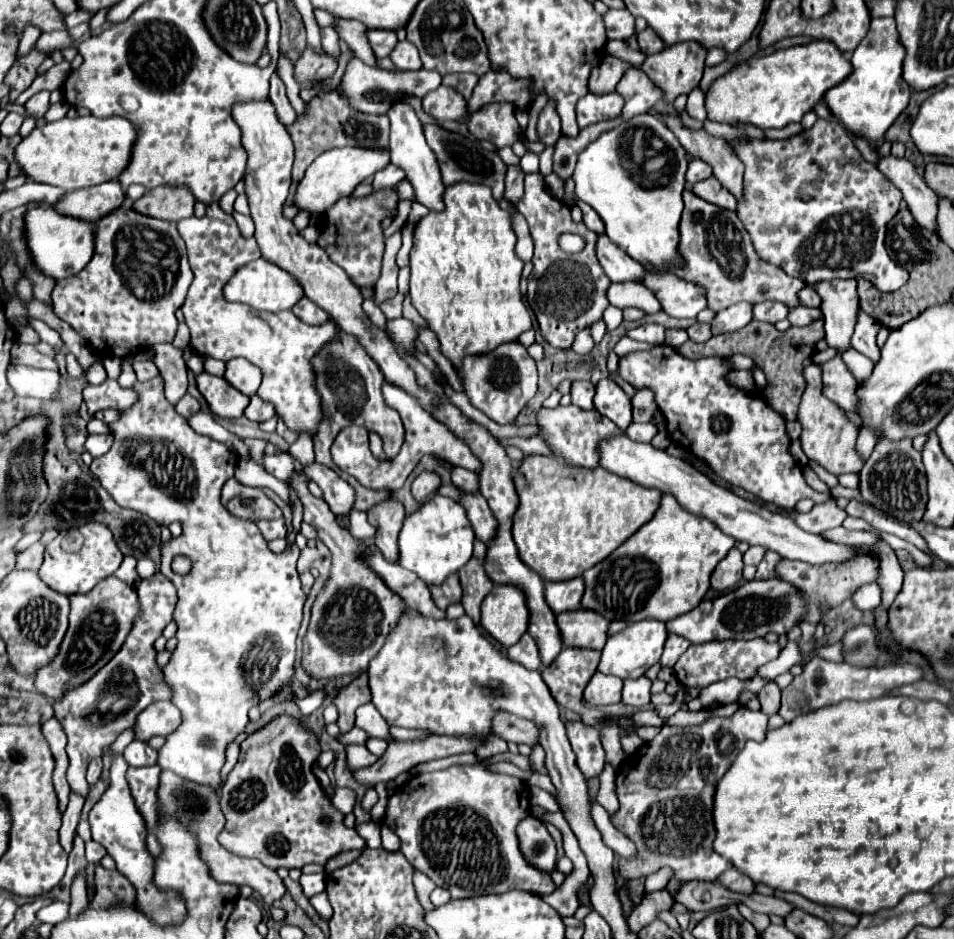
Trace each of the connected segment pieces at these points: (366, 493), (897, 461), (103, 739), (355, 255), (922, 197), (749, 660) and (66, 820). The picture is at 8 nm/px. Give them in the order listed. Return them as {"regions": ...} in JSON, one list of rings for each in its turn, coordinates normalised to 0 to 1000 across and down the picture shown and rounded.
{"regions":[[[[367,507],[367,515],[373,520],[373,543],[386,543],[390,539],[394,539],[400,532],[407,532],[409,522],[390,522],[390,520],[382,520],[373,509]]],[[[925,469],[922,473],[918,473],[914,486],[908,490],[899,507],[901,507],[899,522],[906,535],[916,539],[925,547],[935,550],[950,558],[966,554],[973,535],[971,507],[969,507],[969,494],[964,490],[964,481],[958,479],[954,469],[943,469],[943,471]]],[[[164,609],[164,613],[147,618],[143,630],[147,637],[149,654],[147,660],[143,660],[143,665],[138,667],[138,673],[134,675],[124,696],[92,726],[78,731],[61,748],[57,748],[57,765],[65,771],[71,784],[71,835],[86,848],[90,848],[92,843],[92,835],[86,835],[86,822],[90,822],[92,812],[107,805],[109,797],[115,794],[126,780],[136,775],[151,754],[166,745],[176,745],[176,731],[170,724],[170,711],[164,707],[161,682],[170,677],[174,665],[180,662],[184,626],[174,613]]],[[[400,200],[377,211],[371,209],[356,211],[333,234],[335,251],[331,260],[340,264],[340,268],[344,268],[344,275],[350,281],[356,281],[356,285],[367,294],[367,298],[375,307],[392,307],[394,298],[398,296],[400,271],[405,258],[400,234],[411,230],[415,219],[417,219],[417,204],[411,200]]],[[[931,166],[931,168],[925,168],[918,177],[945,204],[948,215],[952,217],[960,239],[964,243],[971,243],[983,249],[983,239],[981,239],[983,209],[971,198],[966,187],[958,181],[956,173],[952,173],[950,168]]],[[[790,679],[790,682],[746,682],[738,686],[725,686],[709,705],[706,716],[709,722],[723,733],[740,733],[746,726],[759,724],[759,722],[776,722],[776,724],[786,724],[795,718],[795,711],[801,709],[803,705],[811,703],[818,699],[818,686],[816,684],[805,684],[801,679]]],[[[73,846],[73,856],[65,869],[65,882],[63,882],[63,899],[69,907],[73,907],[75,903],[75,892],[80,888],[80,880],[82,880],[82,873],[84,873],[84,865],[86,865],[86,858],[88,858],[88,852],[82,848],[82,846]]]]}

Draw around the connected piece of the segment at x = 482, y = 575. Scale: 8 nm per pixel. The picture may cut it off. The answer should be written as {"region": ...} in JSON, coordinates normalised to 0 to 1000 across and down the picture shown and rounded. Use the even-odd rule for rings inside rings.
{"region":[[[497,575],[497,588],[495,594],[482,605],[480,616],[482,616],[482,624],[484,624],[484,645],[488,650],[488,654],[501,665],[503,662],[503,643],[507,639],[507,635],[518,626],[518,622],[512,618],[509,609],[505,607],[505,596],[509,592],[509,584],[505,575]]]}

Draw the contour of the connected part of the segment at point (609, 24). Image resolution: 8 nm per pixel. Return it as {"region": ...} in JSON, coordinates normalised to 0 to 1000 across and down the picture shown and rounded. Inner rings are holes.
{"region":[[[637,11],[633,28],[637,43],[658,43],[665,36],[665,17],[658,11]]]}

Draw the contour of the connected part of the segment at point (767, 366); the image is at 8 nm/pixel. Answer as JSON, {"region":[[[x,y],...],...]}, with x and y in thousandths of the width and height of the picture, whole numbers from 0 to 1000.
{"region":[[[788,341],[788,345],[780,347],[778,351],[746,358],[738,366],[721,362],[719,366],[715,366],[711,371],[711,375],[715,379],[721,379],[721,381],[763,379],[763,377],[786,379],[799,392],[799,396],[803,398],[803,405],[805,405],[805,409],[803,409],[803,413],[799,417],[799,424],[805,428],[807,435],[811,435],[813,439],[818,439],[822,443],[822,447],[830,449],[830,447],[834,447],[834,435],[836,435],[839,422],[843,417],[843,405],[839,400],[841,386],[853,377],[853,368],[855,368],[855,364],[860,360],[864,360],[862,341],[857,341],[855,345],[849,345],[847,349],[828,349],[824,354],[816,354],[809,345]]]}

